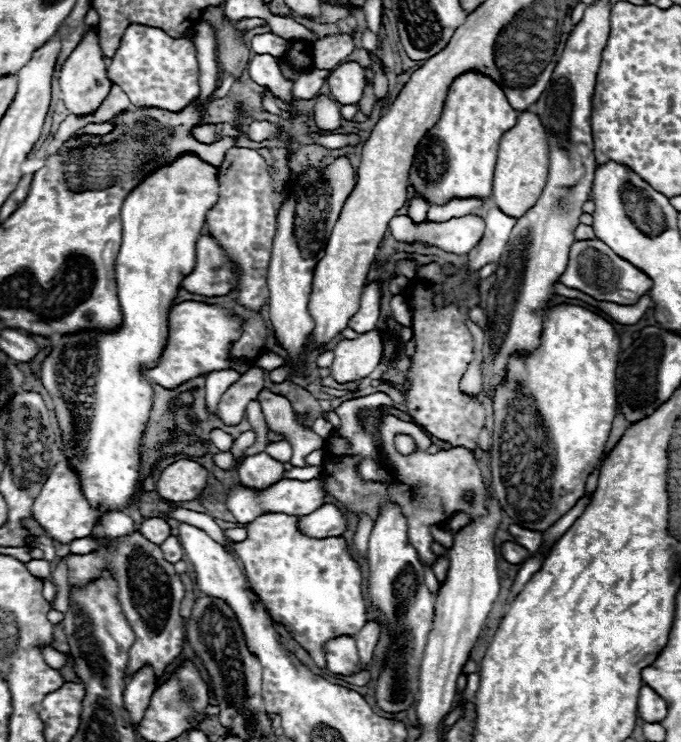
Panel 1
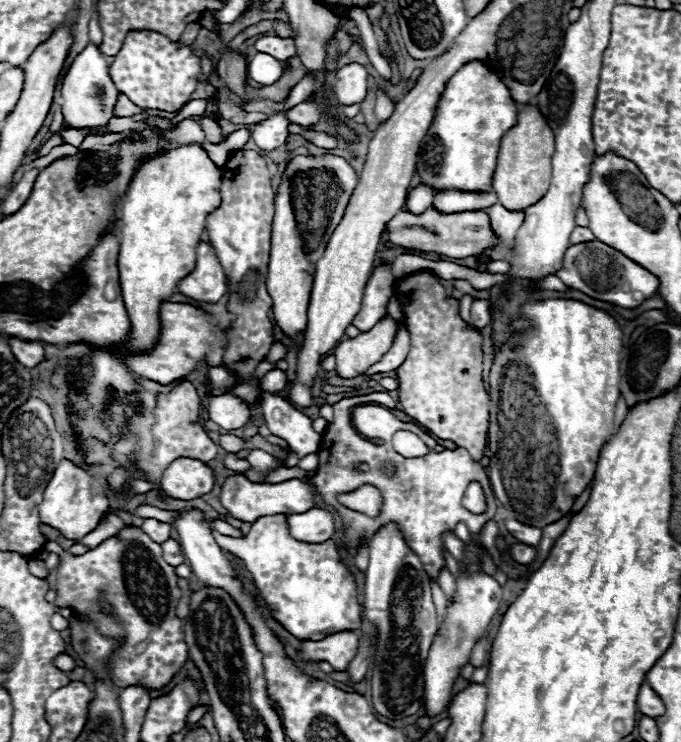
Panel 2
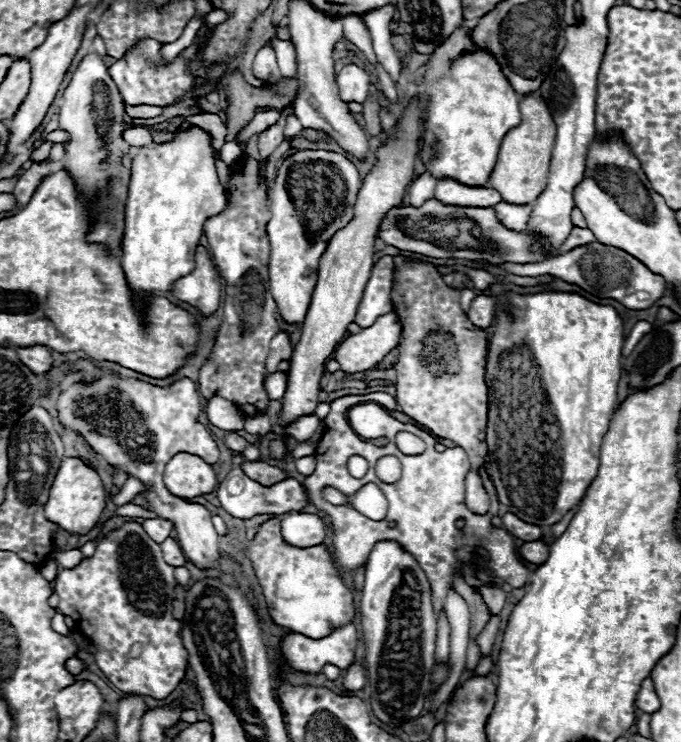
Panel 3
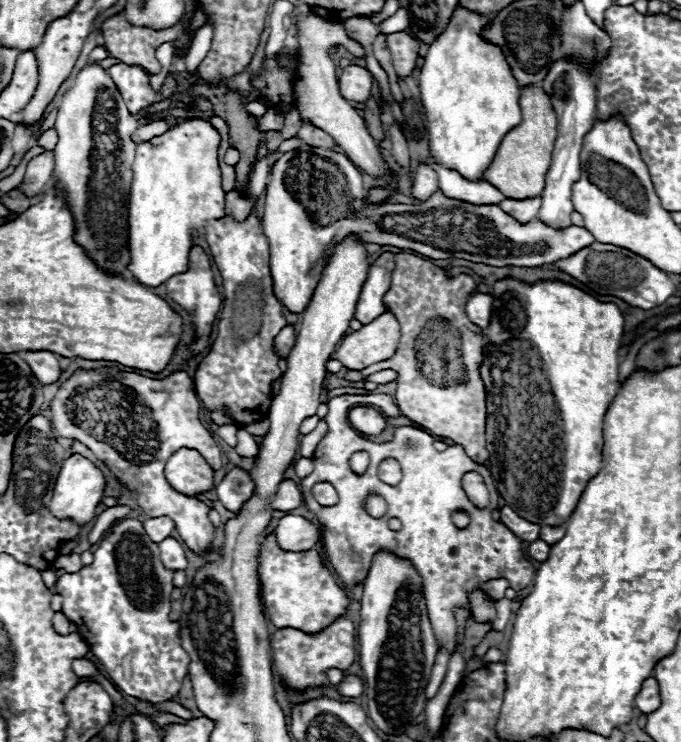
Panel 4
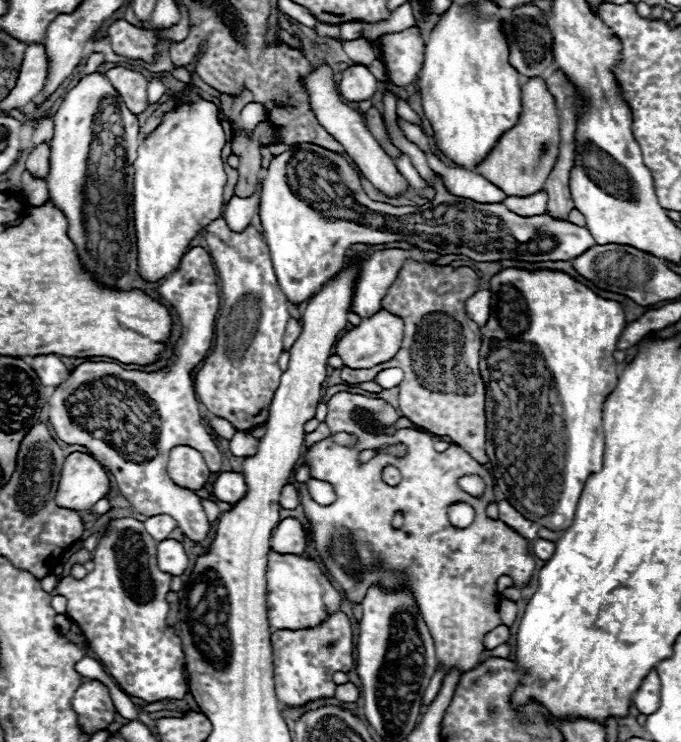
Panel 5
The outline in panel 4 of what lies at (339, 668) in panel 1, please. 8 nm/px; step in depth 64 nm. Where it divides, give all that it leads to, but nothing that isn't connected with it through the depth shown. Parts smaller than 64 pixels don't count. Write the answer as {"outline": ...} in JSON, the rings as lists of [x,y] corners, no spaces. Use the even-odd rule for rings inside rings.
{"outline":[[[348,618],[332,622],[324,632],[316,636],[292,628],[282,628],[272,636],[272,652],[274,652],[274,664],[284,684],[296,690],[306,690],[308,686],[326,684],[328,668],[348,670],[352,666],[356,658],[356,630]]]}

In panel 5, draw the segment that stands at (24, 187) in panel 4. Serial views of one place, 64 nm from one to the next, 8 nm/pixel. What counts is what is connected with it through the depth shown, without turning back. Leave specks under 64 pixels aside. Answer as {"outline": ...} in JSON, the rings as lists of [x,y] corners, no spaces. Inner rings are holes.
{"outline":[[[40,144],[32,150],[32,154],[26,160],[26,170],[34,176],[34,178],[48,178],[50,172],[50,148],[48,144]]]}

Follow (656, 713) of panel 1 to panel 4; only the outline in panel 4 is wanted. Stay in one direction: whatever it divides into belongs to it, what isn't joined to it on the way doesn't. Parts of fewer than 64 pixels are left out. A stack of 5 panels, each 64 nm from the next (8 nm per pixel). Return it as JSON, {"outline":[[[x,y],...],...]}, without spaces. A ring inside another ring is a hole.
{"outline":[[[650,676],[650,678],[646,678],[642,682],[642,688],[636,694],[634,704],[644,714],[650,714],[650,712],[654,712],[654,710],[660,708],[660,692],[658,692],[658,682],[656,682],[654,676]]]}

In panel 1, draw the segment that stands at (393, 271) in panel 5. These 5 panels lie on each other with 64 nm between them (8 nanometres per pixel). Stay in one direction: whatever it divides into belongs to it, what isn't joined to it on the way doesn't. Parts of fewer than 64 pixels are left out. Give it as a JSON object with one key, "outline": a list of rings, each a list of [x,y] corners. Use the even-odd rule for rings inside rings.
{"outline":[[[380,284],[366,286],[362,290],[362,296],[360,296],[358,312],[348,320],[348,328],[352,328],[358,334],[374,330],[378,326],[378,320],[380,320],[380,298],[382,298]]]}

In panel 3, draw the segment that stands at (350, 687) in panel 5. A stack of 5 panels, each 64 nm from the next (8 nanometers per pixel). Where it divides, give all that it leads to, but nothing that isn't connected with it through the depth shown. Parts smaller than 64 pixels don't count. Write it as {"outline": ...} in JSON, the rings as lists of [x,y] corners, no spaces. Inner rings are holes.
{"outline":[[[354,662],[344,676],[344,688],[354,692],[360,690],[364,684],[366,684],[366,668],[362,666],[362,662]]]}

